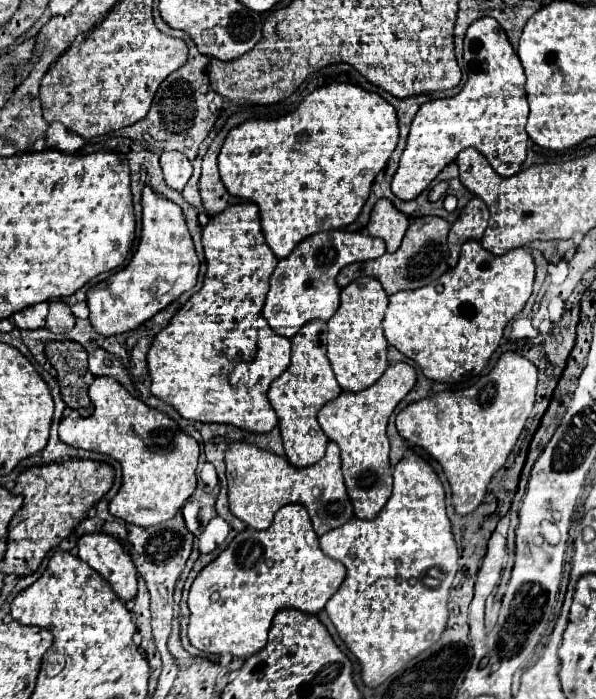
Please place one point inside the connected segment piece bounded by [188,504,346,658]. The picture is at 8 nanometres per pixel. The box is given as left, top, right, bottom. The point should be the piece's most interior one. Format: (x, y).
(232, 601)

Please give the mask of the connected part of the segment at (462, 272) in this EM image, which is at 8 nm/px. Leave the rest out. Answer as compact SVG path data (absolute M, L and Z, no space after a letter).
M478 240L466 242L462 246L458 264L442 274L436 282L430 282L420 290L402 290L390 296L390 306L382 320L384 334L394 348L398 348L404 356L414 360L422 368L426 378L448 384L468 380L484 370L490 356L500 344L506 324L524 308L526 300L530 298L532 284L534 258L526 248L516 248L504 256L494 256L492 252L484 250Z

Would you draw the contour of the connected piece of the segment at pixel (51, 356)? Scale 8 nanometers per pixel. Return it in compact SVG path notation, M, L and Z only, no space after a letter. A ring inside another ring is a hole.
M54 340L46 344L46 356L58 372L56 378L66 406L80 412L80 416L90 416L94 412L94 404L88 396L88 384L84 382L88 372L86 350L72 340Z

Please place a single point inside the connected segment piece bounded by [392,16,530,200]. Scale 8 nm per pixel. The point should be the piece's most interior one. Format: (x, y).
(490, 113)

